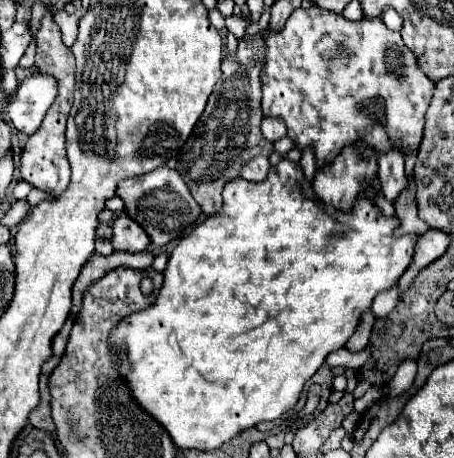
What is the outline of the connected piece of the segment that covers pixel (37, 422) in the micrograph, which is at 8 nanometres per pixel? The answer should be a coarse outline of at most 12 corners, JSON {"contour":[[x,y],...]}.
{"contour":[[41,373],[41,407],[29,415],[29,423],[55,433],[49,409],[47,373]]}

